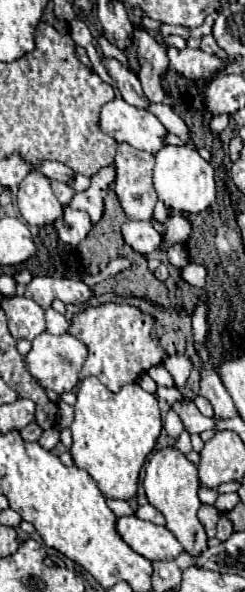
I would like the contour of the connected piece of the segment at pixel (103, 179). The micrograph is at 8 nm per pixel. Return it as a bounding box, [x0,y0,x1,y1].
[69,165,115,223]

